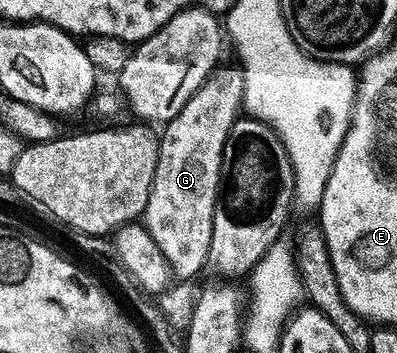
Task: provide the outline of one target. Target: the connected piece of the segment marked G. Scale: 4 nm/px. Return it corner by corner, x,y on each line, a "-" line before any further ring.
236,67
225,69
215,72
190,99
182,113
163,128
158,172
142,216
143,226
162,249
177,280
192,279
207,268
226,141
243,110
244,74

